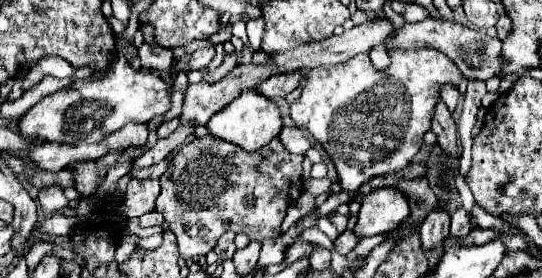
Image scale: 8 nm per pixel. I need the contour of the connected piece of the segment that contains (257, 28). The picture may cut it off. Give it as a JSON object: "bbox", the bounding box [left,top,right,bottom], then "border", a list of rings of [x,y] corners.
{"bbox":[246,17,264,51],"border":[[[262,17],[250,19],[246,25],[248,25],[248,39],[250,39],[250,45],[258,51],[260,45],[262,45],[262,35],[264,35],[264,19],[262,19]]]}

